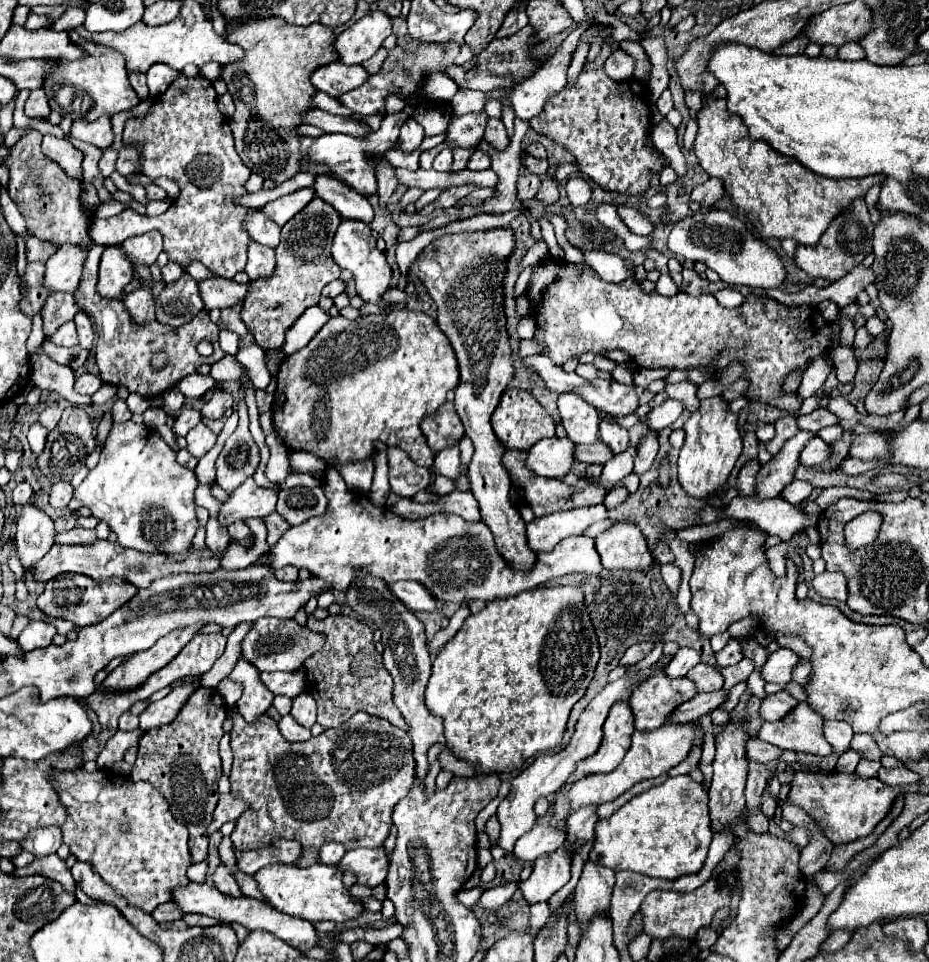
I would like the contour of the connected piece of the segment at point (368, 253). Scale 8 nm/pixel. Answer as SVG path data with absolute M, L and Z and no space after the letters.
M344 219L338 225L338 231L334 233L334 243L332 243L332 259L340 265L340 269L352 271L352 275L356 279L356 291L366 303L376 303L384 309L390 309L390 305L384 303L382 295L388 289L388 283L392 279L392 271L386 263L384 253L380 253L376 249L376 239L372 237L372 231L366 223Z

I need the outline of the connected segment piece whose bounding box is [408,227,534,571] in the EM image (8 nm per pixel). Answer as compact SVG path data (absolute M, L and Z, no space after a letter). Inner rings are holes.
M510 227L444 235L420 251L420 255L412 261L408 275L416 277L438 305L438 327L450 339L458 357L460 385L456 387L454 407L464 425L466 437L470 437L476 447L468 477L470 491L480 505L482 523L490 527L500 555L514 569L528 571L534 567L534 551L530 551L526 543L526 523L508 499L512 481L502 465L506 447L498 441L490 427L490 417L498 407L506 385L514 377L504 313L506 261L512 255L514 245L516 239Z

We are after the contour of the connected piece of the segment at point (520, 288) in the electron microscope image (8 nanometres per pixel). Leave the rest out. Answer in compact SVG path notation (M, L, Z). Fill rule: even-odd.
M538 263L528 266L519 275L515 288L514 288L514 295L516 297L523 295L523 293L525 293L527 291L527 287L531 280L532 273L537 265L538 265Z

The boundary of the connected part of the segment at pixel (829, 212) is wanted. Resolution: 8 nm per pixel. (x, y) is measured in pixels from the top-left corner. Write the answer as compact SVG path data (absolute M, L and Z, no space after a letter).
M704 95L704 105L698 111L698 135L694 153L702 169L710 177L722 177L726 193L736 209L744 211L760 237L794 239L814 247L830 221L846 209L856 197L862 197L874 183L884 177L866 179L828 179L812 173L796 159L774 151L766 141L752 141L740 115L732 115L726 99Z

